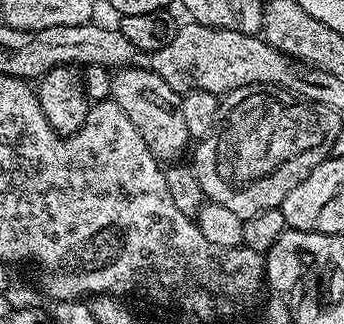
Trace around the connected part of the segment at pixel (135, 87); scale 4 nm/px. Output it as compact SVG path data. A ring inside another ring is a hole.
M135 67L117 68L111 74L111 80L111 100L117 101L130 115L134 127L138 127L142 139L146 139L146 147L150 147L156 160L161 163L179 162L180 156L189 152L190 134L188 120L180 109L178 95L172 90L170 83L166 83L166 79L154 75L149 69Z

